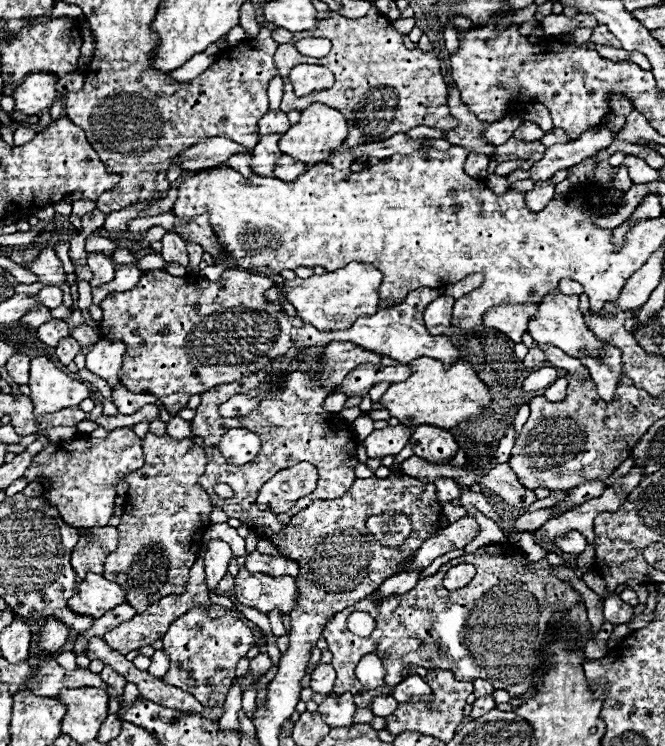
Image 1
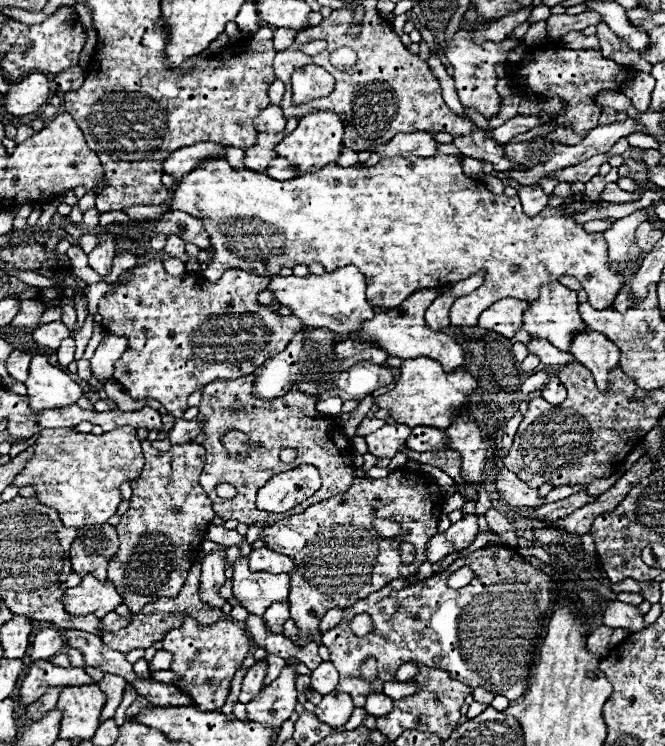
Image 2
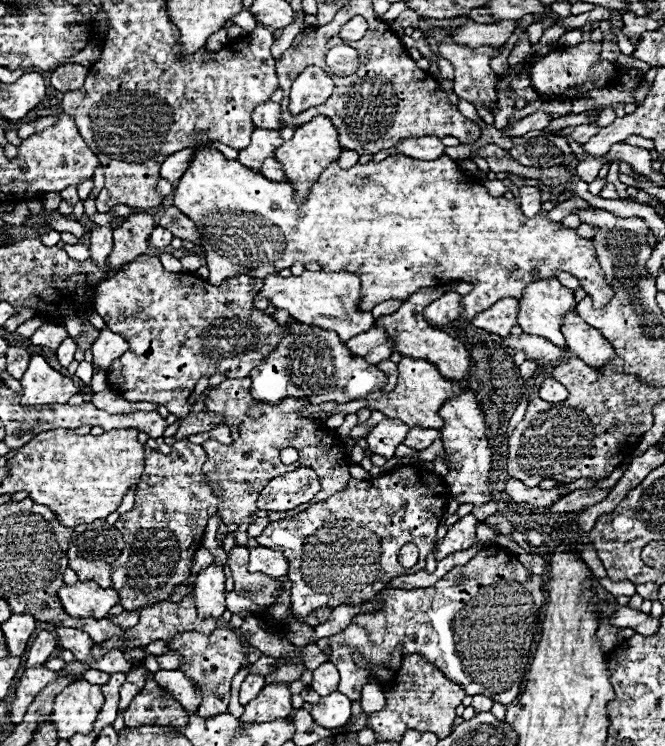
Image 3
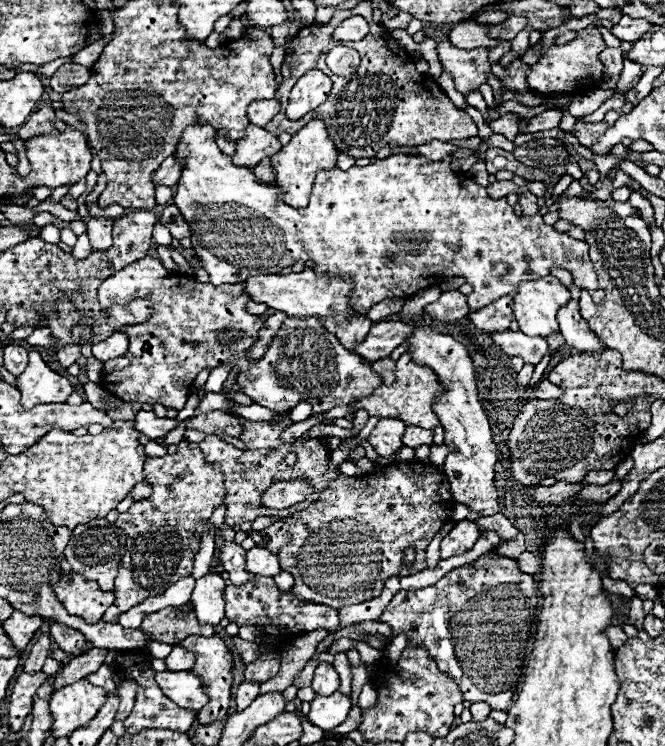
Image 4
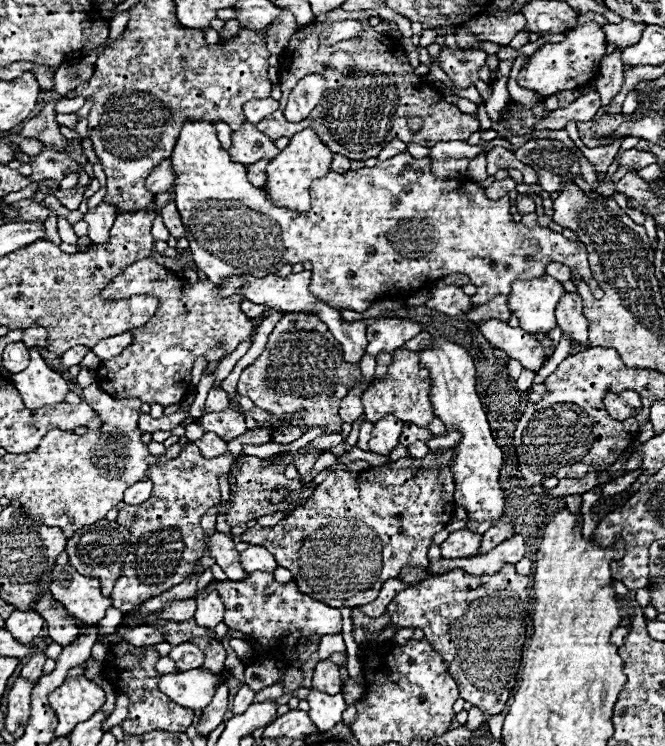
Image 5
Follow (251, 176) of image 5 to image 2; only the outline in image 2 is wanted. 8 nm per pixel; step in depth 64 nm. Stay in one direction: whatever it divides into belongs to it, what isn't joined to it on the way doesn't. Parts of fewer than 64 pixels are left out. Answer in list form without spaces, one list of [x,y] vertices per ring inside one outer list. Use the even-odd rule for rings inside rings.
[[[276,156],[274,160],[270,160],[270,166],[268,166],[268,176],[270,178],[276,178],[276,180],[292,180],[296,178],[296,168],[282,156]]]

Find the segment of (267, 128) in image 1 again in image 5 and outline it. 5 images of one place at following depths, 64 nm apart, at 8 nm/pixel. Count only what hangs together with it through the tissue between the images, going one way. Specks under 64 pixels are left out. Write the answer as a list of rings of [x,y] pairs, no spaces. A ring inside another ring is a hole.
[[[262,98],[262,100],[250,100],[248,104],[244,104],[244,114],[246,120],[252,124],[258,124],[260,120],[264,120],[266,116],[270,116],[272,112],[278,110],[278,100],[274,98]]]

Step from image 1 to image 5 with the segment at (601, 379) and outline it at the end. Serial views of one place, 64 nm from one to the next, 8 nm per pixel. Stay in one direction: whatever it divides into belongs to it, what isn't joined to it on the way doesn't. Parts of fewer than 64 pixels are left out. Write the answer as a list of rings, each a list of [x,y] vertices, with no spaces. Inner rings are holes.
[[[566,292],[564,300],[556,306],[556,320],[562,332],[576,344],[576,346],[590,346],[588,340],[588,320],[582,314],[582,300],[578,294]]]

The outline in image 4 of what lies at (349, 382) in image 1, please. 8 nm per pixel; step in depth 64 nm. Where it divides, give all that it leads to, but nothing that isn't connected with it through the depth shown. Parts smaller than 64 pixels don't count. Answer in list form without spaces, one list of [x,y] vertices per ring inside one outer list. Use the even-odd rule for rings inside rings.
[[[286,318],[266,354],[244,376],[238,376],[238,382],[246,396],[274,412],[308,402],[314,414],[320,414],[368,396],[382,384],[382,376],[364,364],[356,352],[348,352],[320,322]]]

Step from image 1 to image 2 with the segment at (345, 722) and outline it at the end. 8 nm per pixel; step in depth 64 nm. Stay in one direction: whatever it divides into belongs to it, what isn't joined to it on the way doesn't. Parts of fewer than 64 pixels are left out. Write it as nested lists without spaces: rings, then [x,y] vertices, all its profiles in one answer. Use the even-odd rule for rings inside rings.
[[[330,692],[328,696],[322,698],[322,702],[316,706],[314,712],[324,724],[328,724],[332,728],[340,728],[348,722],[352,710],[354,710],[354,704],[348,694]]]

